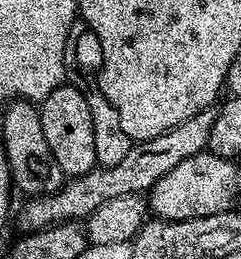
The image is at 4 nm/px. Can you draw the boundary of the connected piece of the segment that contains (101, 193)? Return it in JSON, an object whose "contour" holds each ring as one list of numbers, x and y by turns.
{"contour":[[214,107,205,108,187,122,180,123,178,127,173,127,171,131,159,135,158,138,134,143,119,165,106,169,98,166,85,175,72,177,62,183,61,189,52,196,26,199,21,213,17,216,17,224,22,228,20,231,26,234,38,232,41,228,50,228,53,224,81,222,111,198,129,193,146,193,169,170,173,170,186,158,191,158,208,147,211,127,216,117,217,111]]}

